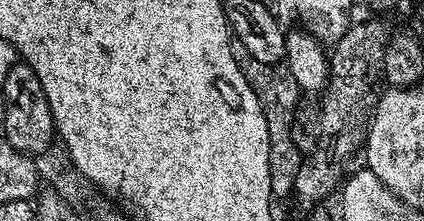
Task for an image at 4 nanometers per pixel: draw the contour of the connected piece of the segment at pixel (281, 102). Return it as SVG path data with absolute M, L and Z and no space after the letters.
M236 39L231 43L231 55L235 55L235 63L239 71L247 79L251 91L255 91L255 99L259 99L259 107L263 111L263 119L267 119L267 135L269 136L269 170L271 171L271 191L273 197L289 197L293 192L295 175L299 175L303 152L293 138L293 112L297 109L297 100L303 97L301 88L295 83L295 75L284 63L272 65L259 63L243 43Z

